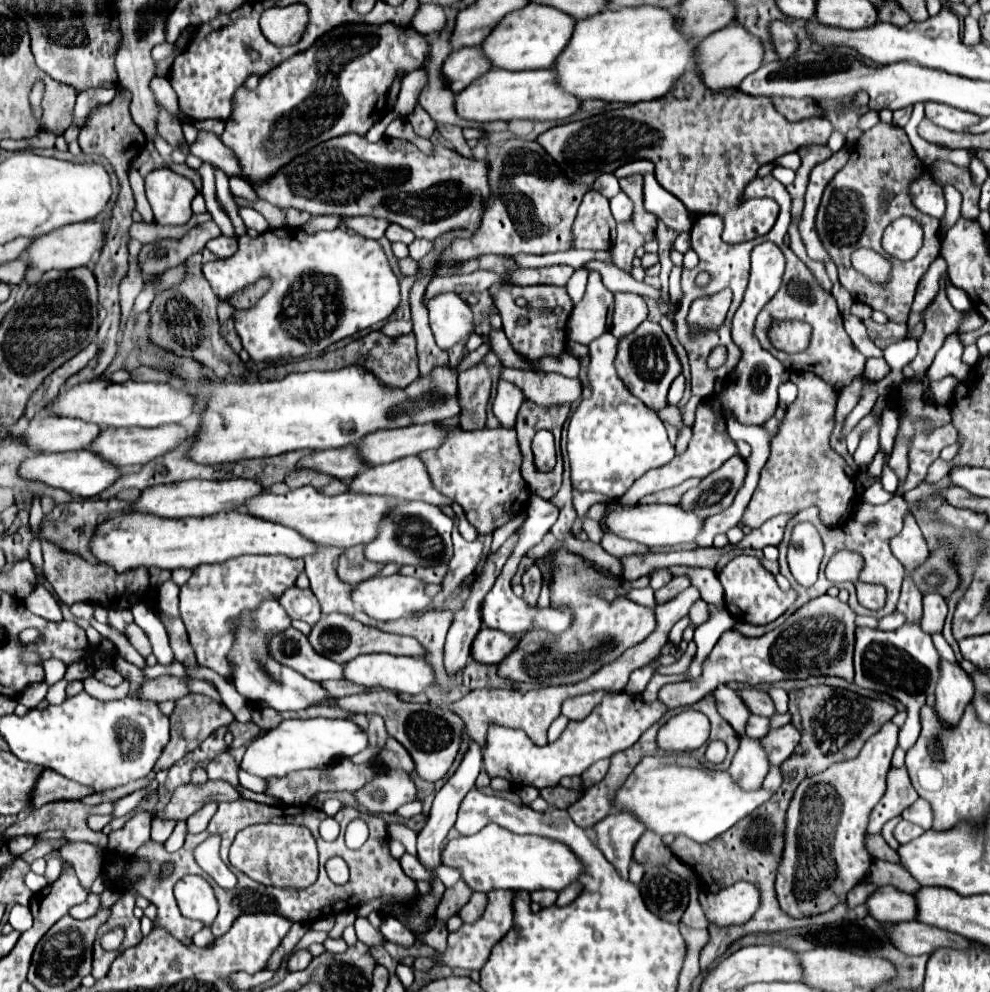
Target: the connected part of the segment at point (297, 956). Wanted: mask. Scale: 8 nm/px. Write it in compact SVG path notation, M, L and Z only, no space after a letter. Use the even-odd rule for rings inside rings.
M297 950L289 956L287 960L287 972L297 972L297 970L303 970L309 962L311 962L311 954L307 950Z

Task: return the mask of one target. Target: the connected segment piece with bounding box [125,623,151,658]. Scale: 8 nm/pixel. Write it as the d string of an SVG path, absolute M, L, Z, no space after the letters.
M131 623L125 629L127 640L133 644L133 648L145 658L151 654L151 644L147 640L147 634L141 630L135 623Z

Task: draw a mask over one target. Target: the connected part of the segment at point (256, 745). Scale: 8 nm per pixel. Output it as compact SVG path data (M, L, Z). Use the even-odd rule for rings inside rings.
M311 718L311 720L283 720L277 728L267 730L257 736L249 746L241 760L241 768L259 778L269 776L285 776L293 770L307 768L325 768L339 754L353 756L367 748L367 734L353 724L351 720L331 720L331 718Z

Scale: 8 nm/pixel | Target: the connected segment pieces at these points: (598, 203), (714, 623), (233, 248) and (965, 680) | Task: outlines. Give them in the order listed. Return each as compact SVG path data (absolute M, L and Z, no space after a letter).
M589 190L583 196L577 218L573 222L573 248L587 250L609 250L611 228L615 220L609 210L609 200L597 190Z
M723 602L719 604L707 604L709 608L709 618L695 630L695 644L699 648L697 658L691 662L689 666L689 680L697 678L701 674L701 664L707 658L707 654L711 652L711 648L715 646L715 642L719 640L719 636L727 630L735 626L735 618L729 614L729 610L725 608Z
M219 236L207 242L207 248L217 256L217 258L229 258L237 252L237 238L227 238Z
M941 660L941 680L935 690L935 716L945 726L957 726L973 698L973 682L959 664Z

